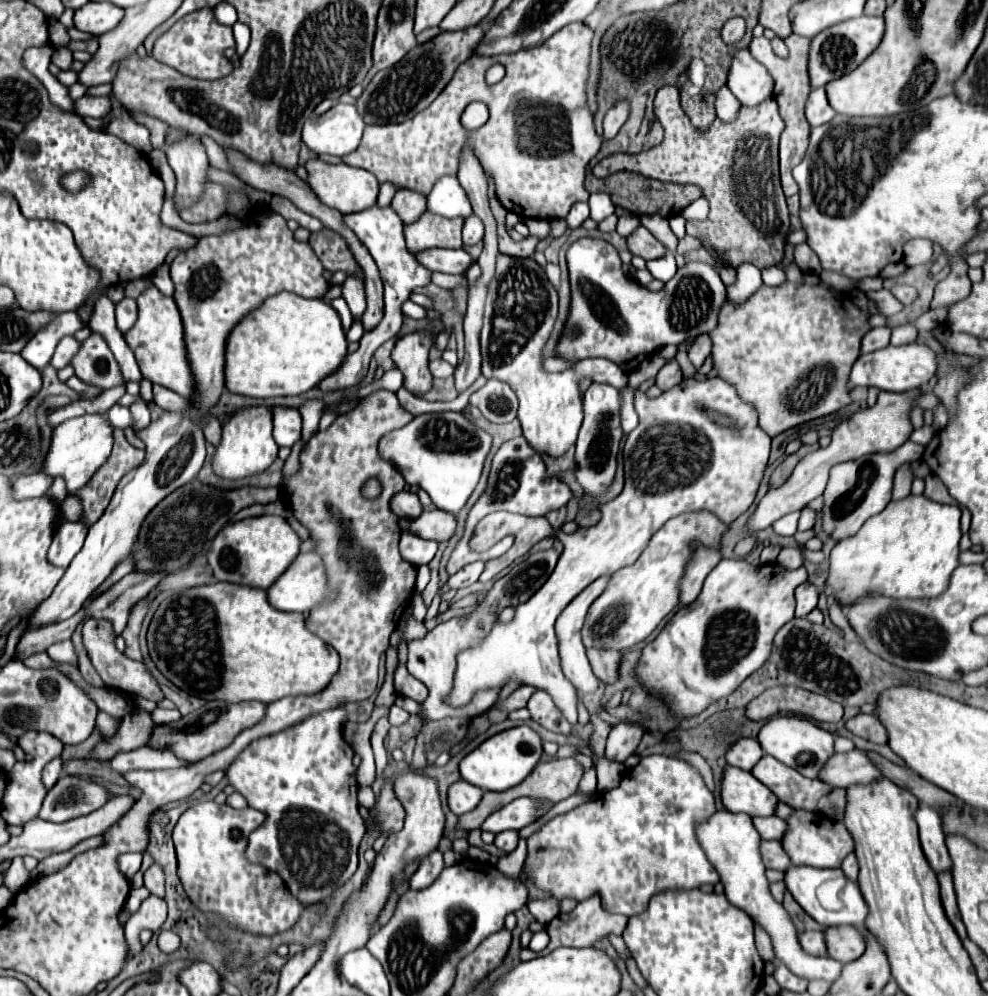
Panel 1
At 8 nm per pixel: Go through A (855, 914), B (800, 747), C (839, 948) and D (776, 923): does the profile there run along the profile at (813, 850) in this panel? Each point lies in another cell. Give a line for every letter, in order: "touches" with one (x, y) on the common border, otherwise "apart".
A: touches (815, 867)
B: apart
C: apart
D: apart

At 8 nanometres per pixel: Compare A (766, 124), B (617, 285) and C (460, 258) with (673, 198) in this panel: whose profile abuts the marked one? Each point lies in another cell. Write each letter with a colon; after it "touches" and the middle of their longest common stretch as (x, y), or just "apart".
A: touches (661, 180)
B: apart
C: apart

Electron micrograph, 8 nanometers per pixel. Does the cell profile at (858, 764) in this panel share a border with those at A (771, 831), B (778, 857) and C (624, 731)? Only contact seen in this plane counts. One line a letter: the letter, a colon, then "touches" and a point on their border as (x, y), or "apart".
A: apart
B: apart
C: apart

